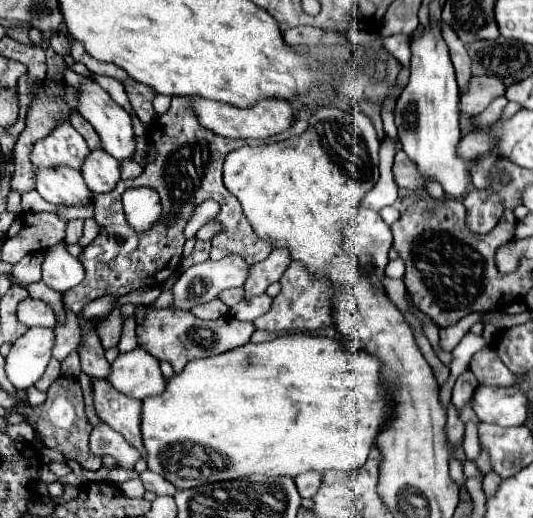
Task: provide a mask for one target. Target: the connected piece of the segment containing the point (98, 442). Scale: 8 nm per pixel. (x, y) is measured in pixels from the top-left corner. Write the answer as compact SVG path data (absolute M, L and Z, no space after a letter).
M101 423L97 429L93 429L91 451L99 457L111 455L117 461L117 465L127 471L135 471L133 467L141 459L139 451L135 451L135 447L131 447L117 431L107 427L105 423Z

